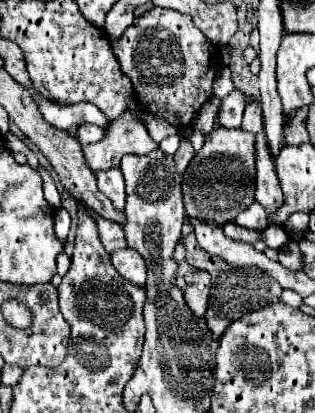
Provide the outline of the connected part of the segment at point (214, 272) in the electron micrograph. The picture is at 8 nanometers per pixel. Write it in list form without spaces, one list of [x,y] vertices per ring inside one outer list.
[[[189,223],[183,225],[183,235],[181,241],[187,249],[187,263],[195,269],[207,271],[211,275],[211,295],[209,295],[209,303],[207,303],[207,313],[205,313],[205,321],[209,325],[209,329],[215,335],[223,335],[223,331],[237,319],[241,319],[245,313],[253,313],[257,309],[263,309],[265,305],[273,305],[279,301],[283,287],[277,285],[277,281],[273,281],[273,277],[269,277],[263,269],[257,267],[231,267],[225,265],[221,261],[221,257],[209,257],[209,253],[205,253],[199,245],[197,239],[193,237],[193,229]]]

